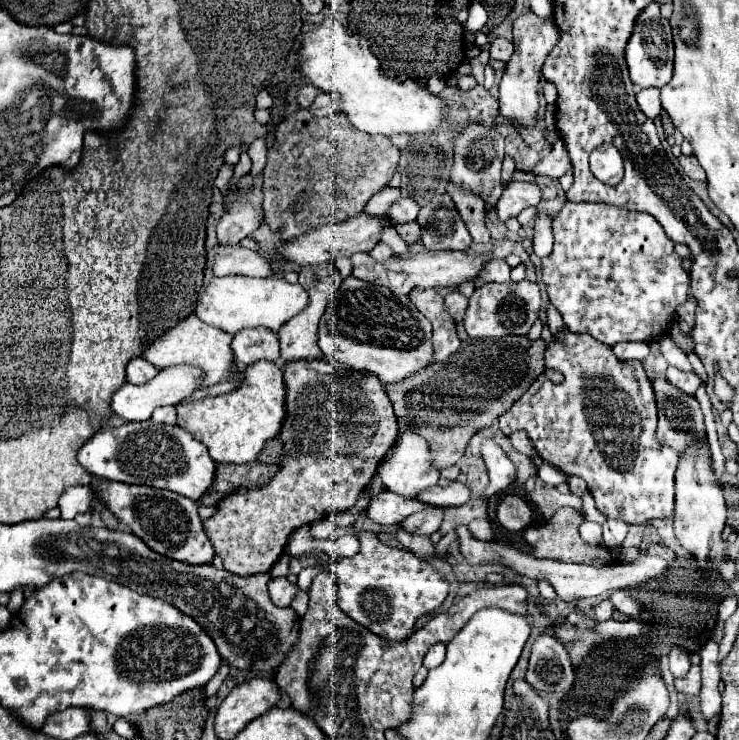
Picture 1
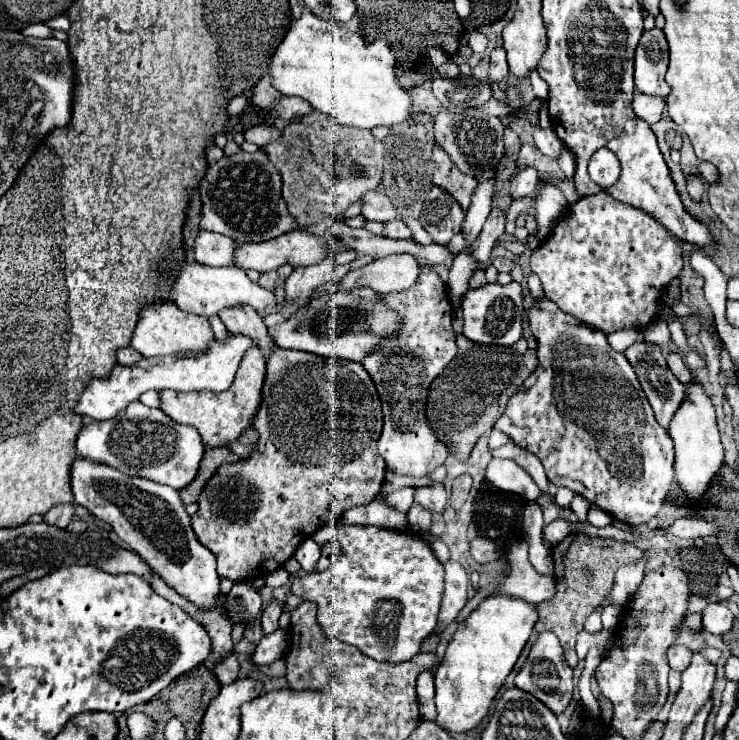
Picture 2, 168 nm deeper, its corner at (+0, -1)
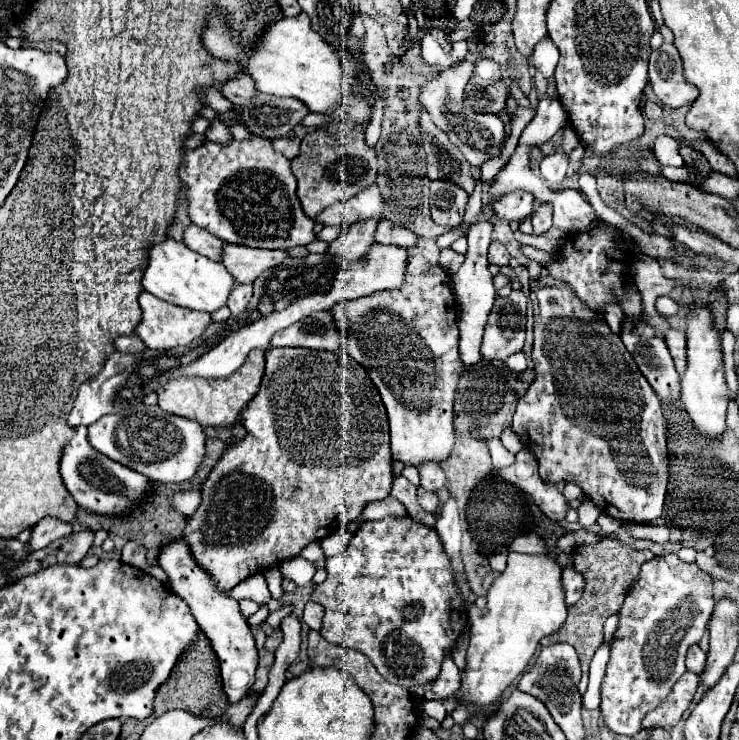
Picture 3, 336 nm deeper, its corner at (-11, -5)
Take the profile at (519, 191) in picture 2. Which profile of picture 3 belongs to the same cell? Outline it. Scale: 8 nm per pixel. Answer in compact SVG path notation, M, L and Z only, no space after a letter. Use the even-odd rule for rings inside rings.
M512 192L500 200L494 202L494 212L496 216L500 218L506 218L506 220L524 220L532 214L532 204L534 204L534 198L532 194L528 192Z

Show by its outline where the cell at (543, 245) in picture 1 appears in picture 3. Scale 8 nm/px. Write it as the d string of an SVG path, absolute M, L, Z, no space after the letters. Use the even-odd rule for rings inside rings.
M554 152L540 162L540 172L544 180L564 180L568 168L568 156L564 152Z

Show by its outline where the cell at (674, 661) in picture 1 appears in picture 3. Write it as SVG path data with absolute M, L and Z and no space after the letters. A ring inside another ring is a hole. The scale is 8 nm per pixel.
M698 644L690 646L690 650L688 650L688 654L686 654L686 668L688 668L690 672L700 674L700 672L704 670L704 664L706 664L706 654L700 650L700 646L698 646Z

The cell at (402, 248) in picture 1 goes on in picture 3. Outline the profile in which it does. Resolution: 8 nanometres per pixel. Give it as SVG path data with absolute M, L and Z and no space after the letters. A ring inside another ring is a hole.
M364 220L356 224L348 224L346 230L340 234L338 240L334 240L328 248L328 254L344 258L344 264L354 264L360 256L364 256L376 242L374 242L374 232L376 232L378 222L376 220Z

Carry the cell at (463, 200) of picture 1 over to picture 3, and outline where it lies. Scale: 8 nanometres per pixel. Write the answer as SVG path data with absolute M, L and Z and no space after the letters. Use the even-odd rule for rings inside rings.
M422 110L420 126L422 126L422 148L426 150L428 178L456 182L456 186L472 194L476 186L476 180L472 176L472 166L468 166L458 146L452 146L448 136L432 124L426 110Z

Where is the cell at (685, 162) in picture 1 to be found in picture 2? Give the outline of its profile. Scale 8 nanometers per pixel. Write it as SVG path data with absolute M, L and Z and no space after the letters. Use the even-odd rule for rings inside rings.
M689 176L689 178L687 178L687 192L689 192L691 200L701 202L701 198L703 198L703 194L705 194L705 184L703 184L697 176Z

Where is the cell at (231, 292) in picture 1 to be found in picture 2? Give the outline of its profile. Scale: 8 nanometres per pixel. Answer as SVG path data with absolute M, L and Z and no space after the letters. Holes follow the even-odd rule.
M183 262L179 272L175 274L175 280L171 284L171 294L169 298L183 310L183 312L191 312L191 314L199 314L199 316L213 316L223 308L229 306L239 306L239 304L249 304L255 310L271 306L277 298L271 290L251 282L245 274L245 270L237 270L235 266L221 266L221 268L213 268L213 266L205 266L199 262Z

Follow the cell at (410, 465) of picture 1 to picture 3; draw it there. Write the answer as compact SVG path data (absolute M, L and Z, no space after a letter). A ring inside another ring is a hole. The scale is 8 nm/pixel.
M420 254L408 256L408 274L400 288L376 292L352 302L342 302L334 306L334 314L344 336L340 352L352 356L366 368L382 396L390 422L392 458L412 466L420 466L424 462L444 462L454 450L456 440L452 426L452 406L462 370L458 354L460 330L456 326L456 300L450 290L448 272L440 266L428 264Z

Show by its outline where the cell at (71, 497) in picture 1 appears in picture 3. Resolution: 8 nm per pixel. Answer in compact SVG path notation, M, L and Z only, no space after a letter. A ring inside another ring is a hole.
M44 518L34 526L32 538L28 544L32 546L32 550L40 550L64 536L70 536L70 534L72 534L70 522L60 522L58 518Z

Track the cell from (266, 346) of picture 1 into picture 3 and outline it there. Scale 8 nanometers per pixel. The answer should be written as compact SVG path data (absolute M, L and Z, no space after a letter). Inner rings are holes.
M244 284L236 286L232 290L230 298L228 298L228 308L230 308L232 316L244 312L246 306L248 306L248 302L250 302L250 298L252 298L252 284L248 284L248 286L244 286Z

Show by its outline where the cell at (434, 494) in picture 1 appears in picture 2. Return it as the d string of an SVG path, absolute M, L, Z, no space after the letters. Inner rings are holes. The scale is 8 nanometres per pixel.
M403 488L403 490L397 490L397 492L381 492L377 496L377 500L385 502L389 508L393 510L399 510L399 512L407 512L413 504L413 494L415 494L415 488Z

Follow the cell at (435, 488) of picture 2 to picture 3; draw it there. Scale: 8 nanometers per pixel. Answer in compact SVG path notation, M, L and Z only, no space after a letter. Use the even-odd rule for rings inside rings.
M434 462L422 464L422 466L418 466L418 470L420 470L420 478L422 478L420 486L424 490L430 490L436 494L440 488L448 488L448 478L446 478L444 470L440 466L436 466Z

